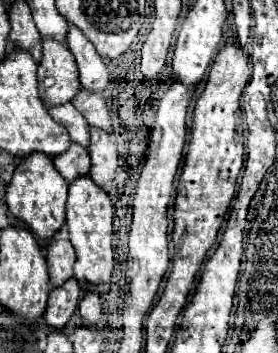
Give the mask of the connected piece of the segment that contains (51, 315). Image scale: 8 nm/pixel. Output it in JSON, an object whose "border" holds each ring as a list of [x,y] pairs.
{"border":[[[69,279],[65,285],[53,289],[49,293],[49,301],[47,301],[47,311],[45,311],[45,323],[53,329],[63,329],[71,315],[77,309],[77,303],[81,299],[81,287],[77,285],[75,279]]]}

